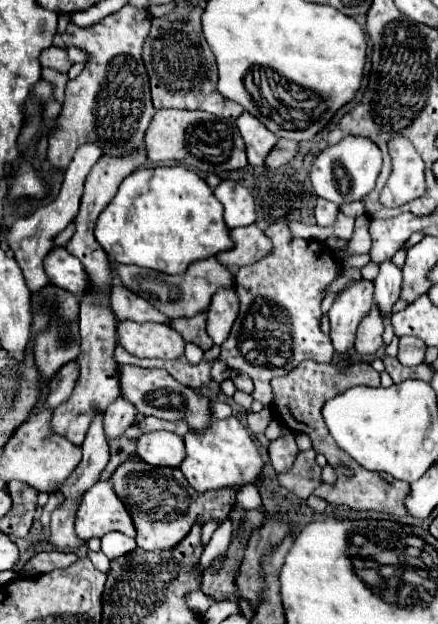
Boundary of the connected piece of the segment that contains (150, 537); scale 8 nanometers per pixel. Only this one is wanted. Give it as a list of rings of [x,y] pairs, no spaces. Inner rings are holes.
[[[128,461],[118,467],[118,471],[112,475],[114,491],[116,495],[126,503],[134,523],[136,523],[136,543],[138,547],[146,551],[156,551],[156,549],[174,549],[192,529],[194,523],[208,523],[208,521],[218,521],[222,523],[234,503],[234,493],[232,491],[220,491],[212,495],[200,495],[192,491],[188,485],[180,485],[174,479],[174,473],[170,471],[168,475],[156,473],[156,467],[144,463],[144,461]]]

